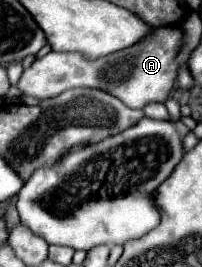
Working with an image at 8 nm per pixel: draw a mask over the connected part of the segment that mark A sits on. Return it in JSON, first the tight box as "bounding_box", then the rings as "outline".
{"bounding_box":[16,27,182,109],"outline":[[[156,27],[154,33],[150,33],[130,49],[104,55],[96,61],[88,61],[80,53],[50,51],[46,57],[36,59],[28,69],[24,69],[16,87],[22,95],[36,99],[50,99],[74,87],[96,87],[106,93],[112,93],[132,109],[144,109],[148,103],[164,103],[178,77],[180,63],[176,57],[182,45],[182,37],[182,27]]]}

